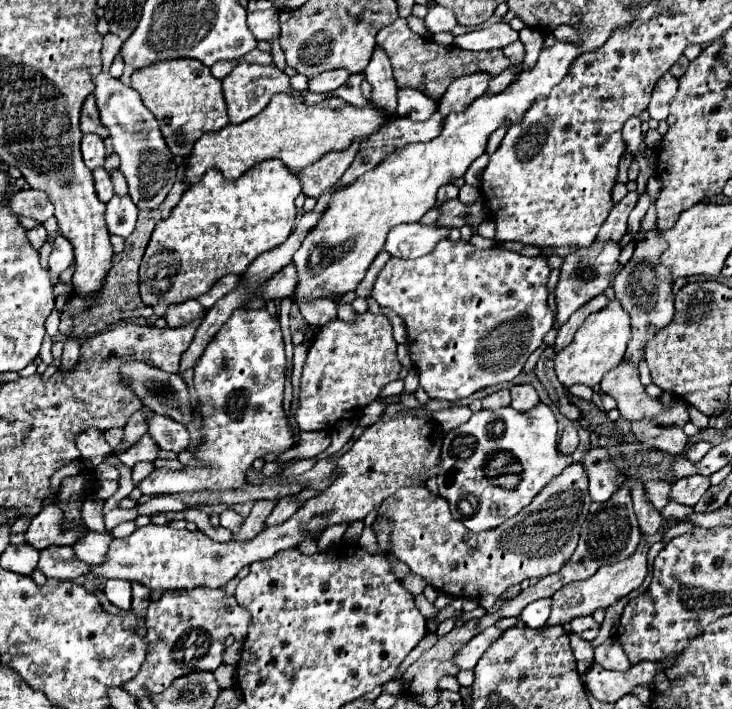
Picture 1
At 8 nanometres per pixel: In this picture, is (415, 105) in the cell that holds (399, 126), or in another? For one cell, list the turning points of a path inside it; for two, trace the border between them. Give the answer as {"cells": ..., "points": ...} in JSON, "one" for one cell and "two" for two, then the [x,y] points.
{"cells":"two","points":[[397,116],[410,117],[410,119],[413,119],[414,121],[425,121],[428,120],[429,116],[432,116],[432,113],[436,112],[437,110]]}

